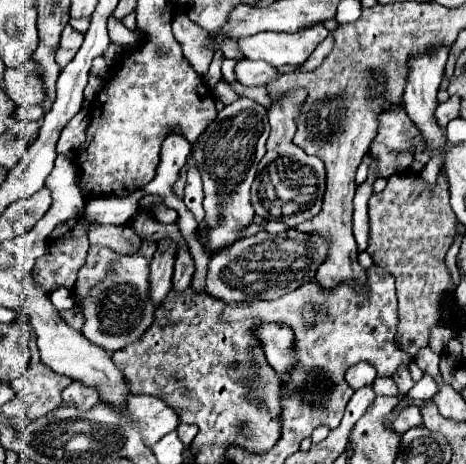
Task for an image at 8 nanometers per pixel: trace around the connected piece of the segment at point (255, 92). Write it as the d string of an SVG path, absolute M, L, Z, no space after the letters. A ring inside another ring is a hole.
M239 82L236 83L228 83L230 87L238 95L244 95L244 97L252 97L256 103L260 103L266 111L270 111L270 107L272 107L272 101L270 101L270 97L268 97L268 93L266 93L266 87L248 87L240 84Z

